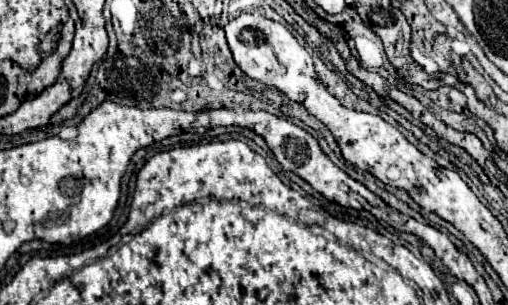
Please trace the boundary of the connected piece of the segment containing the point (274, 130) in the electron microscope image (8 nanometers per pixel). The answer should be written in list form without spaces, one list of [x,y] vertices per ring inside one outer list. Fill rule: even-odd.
[[[210,110],[206,112],[208,116],[208,128],[214,126],[242,126],[242,128],[250,128],[256,134],[260,134],[266,144],[270,146],[272,154],[276,156],[276,160],[282,164],[284,170],[288,172],[296,172],[300,178],[304,178],[316,192],[320,192],[324,198],[344,206],[344,208],[354,208],[354,210],[366,210],[372,212],[376,218],[384,218],[390,214],[390,208],[376,196],[372,194],[364,184],[352,180],[346,172],[342,172],[338,166],[334,166],[334,162],[320,150],[318,142],[302,128],[294,126],[292,122],[278,118],[270,112],[234,112],[234,110]]]

